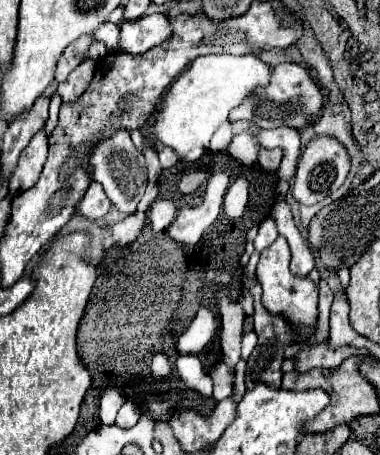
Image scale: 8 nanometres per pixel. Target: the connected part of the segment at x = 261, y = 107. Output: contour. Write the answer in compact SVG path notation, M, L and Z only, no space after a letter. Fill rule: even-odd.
M278 63L272 69L272 81L268 81L268 85L264 89L256 89L256 93L252 97L246 97L246 101L242 101L242 105L238 105L236 109L232 109L230 117L234 119L246 119L252 121L260 127L302 127L306 123L310 123L310 119L314 119L320 109L322 109L322 93L318 89L318 85L310 79L308 71L296 63Z

